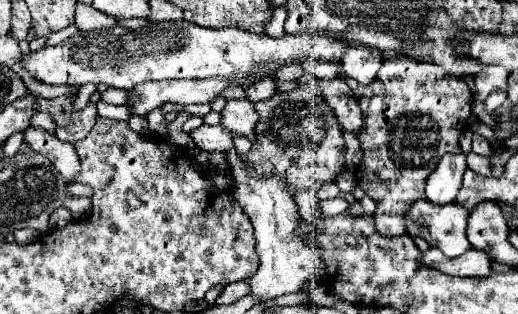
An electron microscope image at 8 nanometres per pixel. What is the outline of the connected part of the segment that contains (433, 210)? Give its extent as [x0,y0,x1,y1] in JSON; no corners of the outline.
[407,199,471,257]

